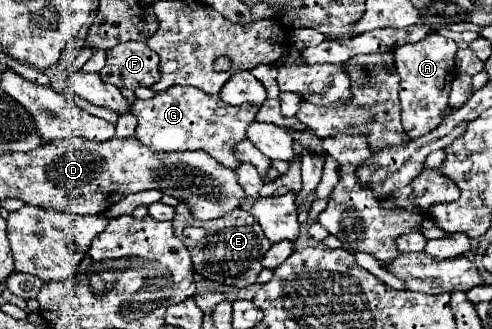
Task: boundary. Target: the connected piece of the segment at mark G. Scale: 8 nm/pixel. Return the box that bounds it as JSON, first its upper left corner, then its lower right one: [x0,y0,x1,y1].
[132,86,256,168]

